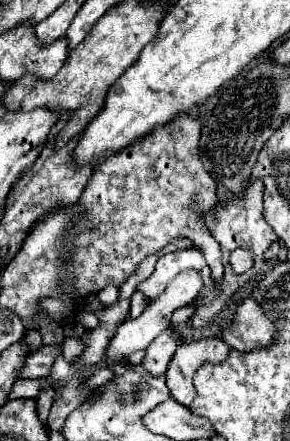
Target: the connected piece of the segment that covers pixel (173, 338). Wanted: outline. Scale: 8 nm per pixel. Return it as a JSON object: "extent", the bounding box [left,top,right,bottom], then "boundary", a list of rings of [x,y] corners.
{"extent":[141,331,181,377],"boundary":[[[163,331],[159,337],[155,337],[155,341],[151,341],[151,345],[145,349],[145,357],[141,361],[143,369],[151,375],[151,377],[159,377],[167,371],[167,365],[177,349],[177,345],[181,343],[179,335],[173,335],[173,331]]]}

